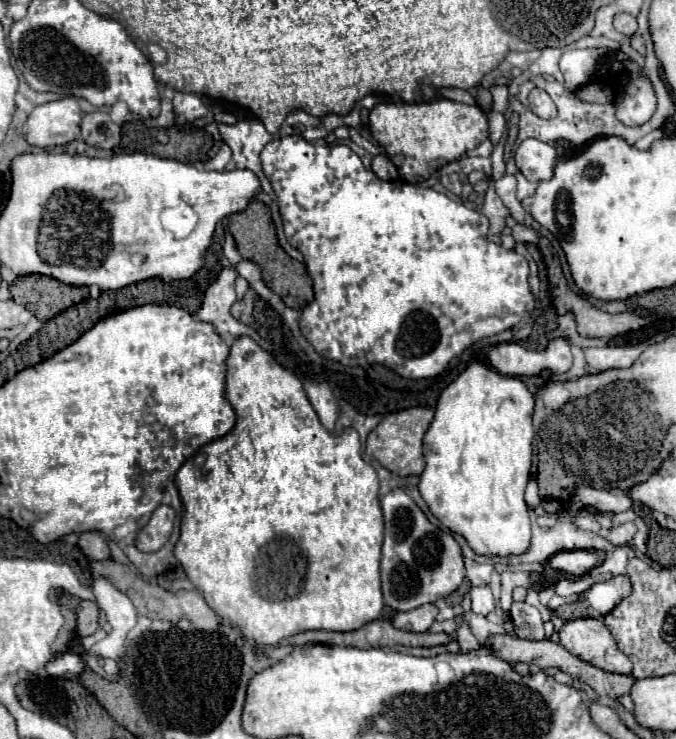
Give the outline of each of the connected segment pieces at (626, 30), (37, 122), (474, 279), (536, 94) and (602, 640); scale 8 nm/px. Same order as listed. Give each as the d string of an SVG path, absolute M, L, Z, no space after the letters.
M621 12L621 14L617 14L617 16L613 18L613 24L619 28L619 32L623 32L623 34L631 36L631 34L635 32L637 18L635 18L635 16L631 16L631 14L625 14L625 12Z
M73 96L35 106L27 118L25 138L31 146L65 146L79 138L81 108Z
M283 136L283 138L271 140L261 150L259 158L261 158L263 172L269 178L271 186L277 194L279 212L281 212L281 220L283 220L283 232L287 236L287 242L303 254L309 276L313 278L315 300L303 310L299 326L301 332L305 334L305 338L315 346L315 350L321 356L345 364L345 358L355 358L355 350L357 350L367 358L367 362L383 364L383 366L395 370L403 378L413 378L413 380L435 378L441 372L445 372L449 362L455 356L459 356L461 352L465 352L465 348L471 348L475 342L479 342L483 338L491 338L499 332L511 330L515 324L519 324L523 320L525 314L535 310L535 298L533 298L533 292L531 292L529 280L527 280L529 278L527 258L517 254L515 250L507 250L499 244L489 242L487 240L487 224L489 222L481 212L467 208L465 204L459 204L433 188L419 188L419 186L413 186L413 184L407 184L401 180L385 182L385 180L377 178L371 170L365 170L361 158L345 144L319 146L319 144L307 142L301 136Z
M533 88L529 92L529 108L539 118L553 118L555 116L555 104L547 96L547 92L539 90L539 88Z
M601 618L567 620L559 630L559 638L577 658L607 672L631 674L631 660L617 648Z

